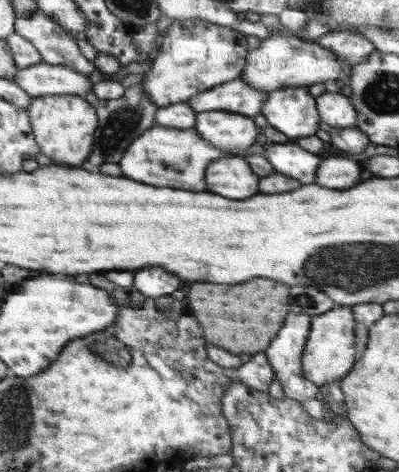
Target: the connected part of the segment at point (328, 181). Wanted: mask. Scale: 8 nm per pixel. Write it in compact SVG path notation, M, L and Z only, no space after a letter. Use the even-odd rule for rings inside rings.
M329 157L321 163L317 173L317 185L325 185L329 189L347 189L355 187L361 177L361 167L357 161L347 157Z

